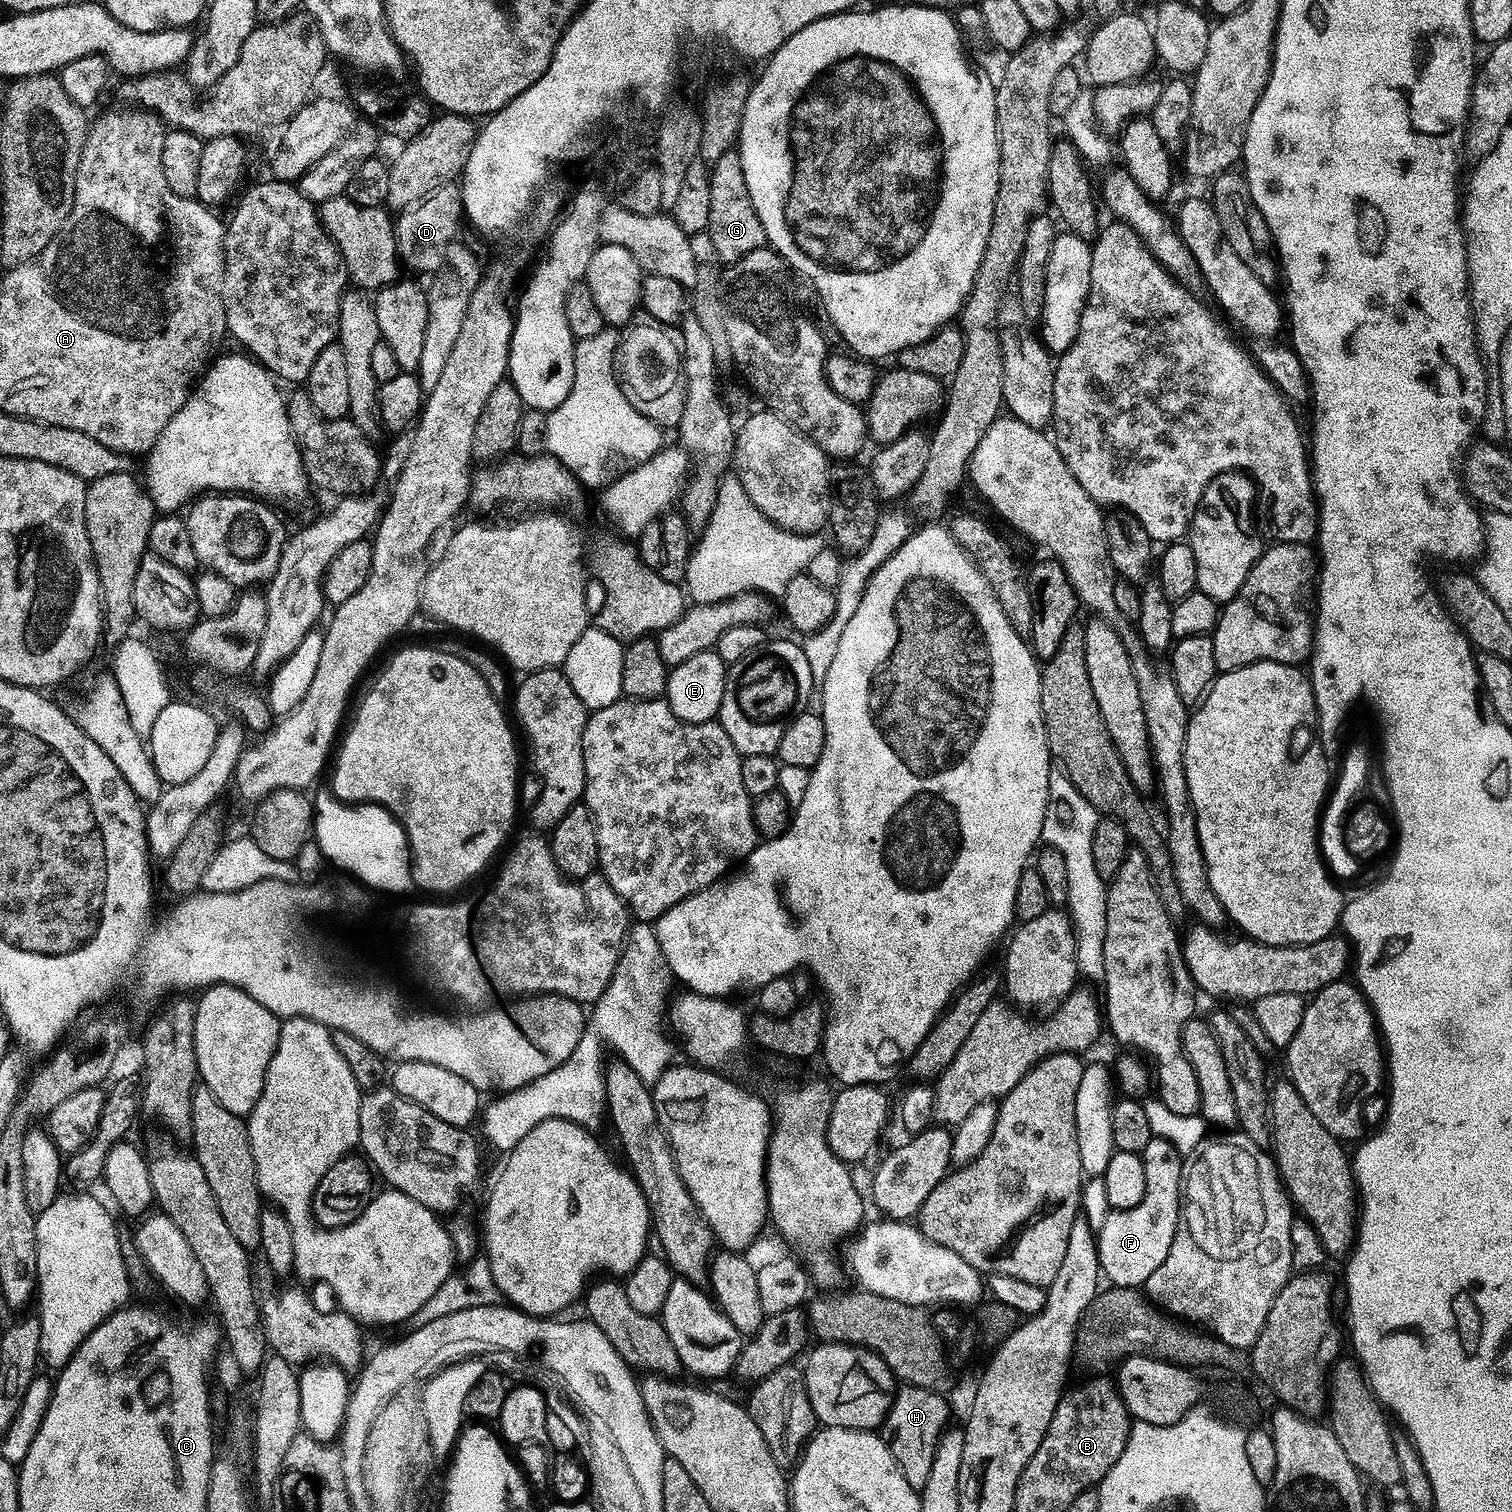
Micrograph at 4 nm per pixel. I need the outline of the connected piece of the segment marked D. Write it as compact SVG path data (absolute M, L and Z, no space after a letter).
M456 186L441 188L424 203L409 208L395 225L401 261L416 272L440 272L450 260L448 251L460 232L460 223L463 225L465 220L464 193Z

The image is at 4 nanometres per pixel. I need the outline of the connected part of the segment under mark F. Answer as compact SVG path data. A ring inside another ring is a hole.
M1150 1147L1142 1153L1146 1166L1146 1198L1142 1198L1141 1204L1134 1209L1116 1211L1116 1220L1105 1224L1105 1228L1098 1233L1101 1273L1109 1285L1118 1288L1143 1289L1150 1274L1166 1262L1180 1228L1186 1164L1176 1154L1156 1157L1156 1151L1155 1147Z

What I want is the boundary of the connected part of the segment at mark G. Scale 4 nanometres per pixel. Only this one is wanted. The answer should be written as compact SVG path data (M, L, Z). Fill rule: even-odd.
M733 150L711 167L710 182L710 226L708 233L714 238L714 247L724 266L737 264L746 254L754 254L754 250L769 247L766 226L762 226L762 218L758 218L758 210L754 210L754 202L750 198L750 186L746 186L746 170L742 166L739 151Z

